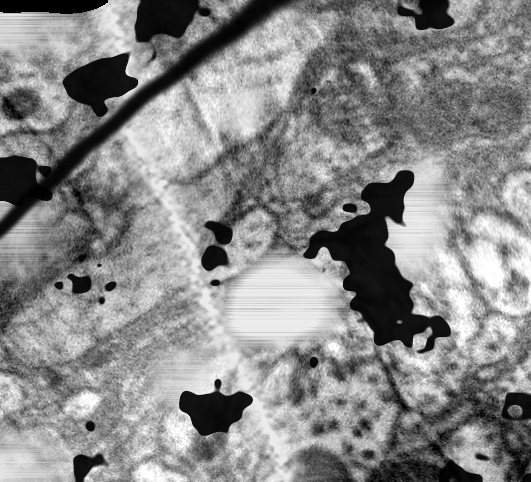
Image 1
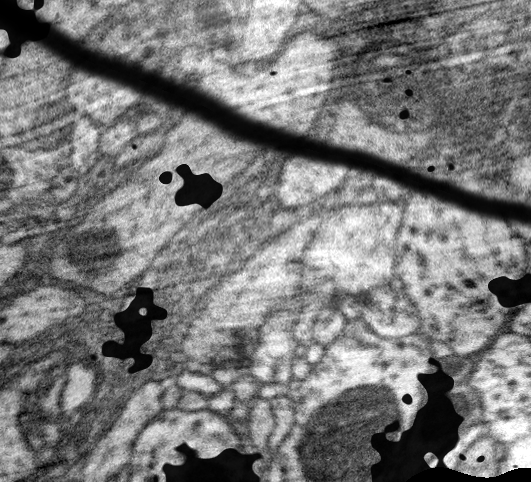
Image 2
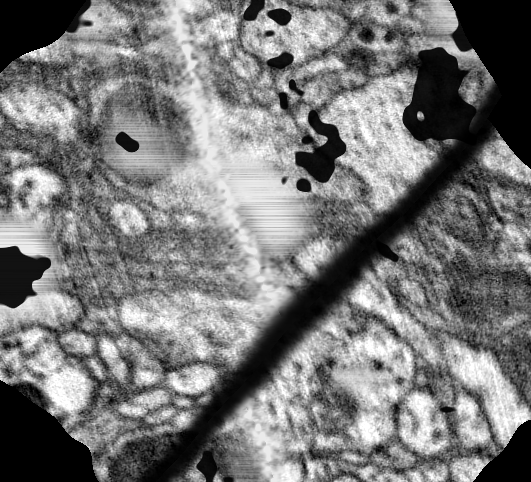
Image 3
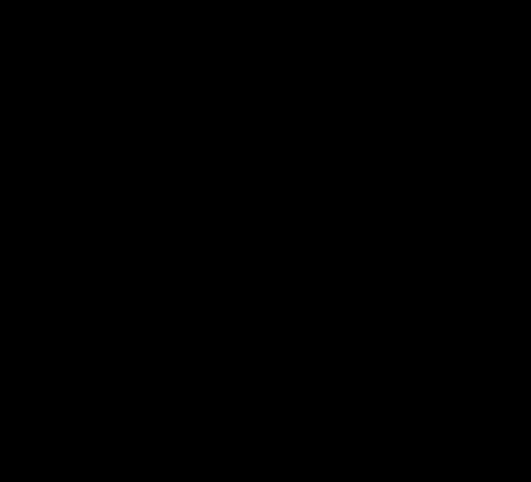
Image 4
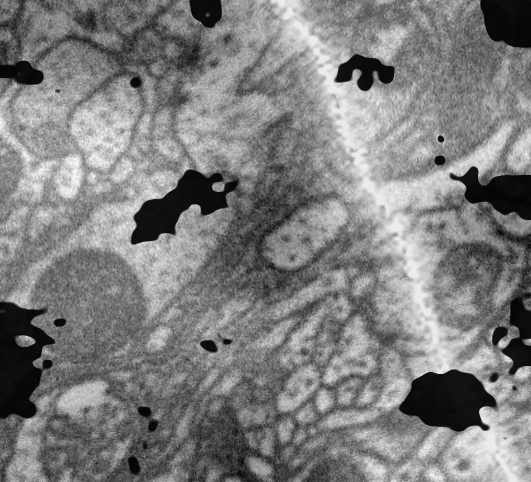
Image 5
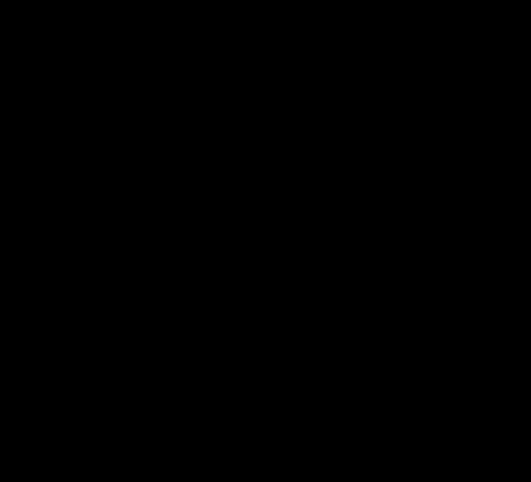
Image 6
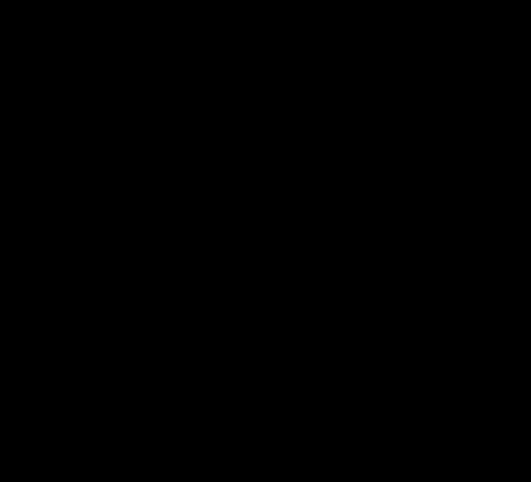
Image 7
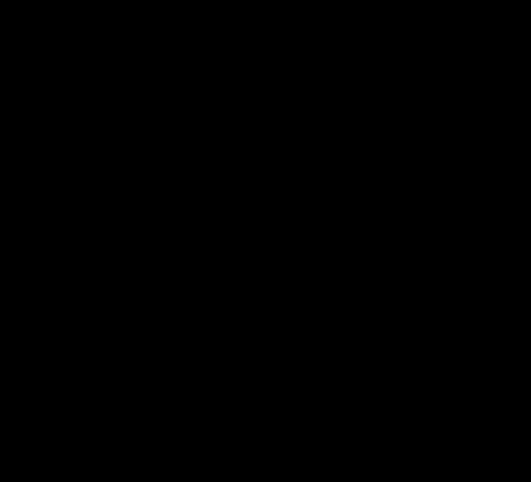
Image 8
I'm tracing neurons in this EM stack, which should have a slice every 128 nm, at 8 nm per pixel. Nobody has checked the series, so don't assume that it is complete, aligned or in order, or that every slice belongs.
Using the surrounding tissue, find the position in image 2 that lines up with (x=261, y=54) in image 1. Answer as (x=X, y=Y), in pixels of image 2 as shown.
(x=300, y=71)

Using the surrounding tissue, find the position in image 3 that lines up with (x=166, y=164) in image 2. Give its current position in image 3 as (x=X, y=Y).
(x=243, y=129)

